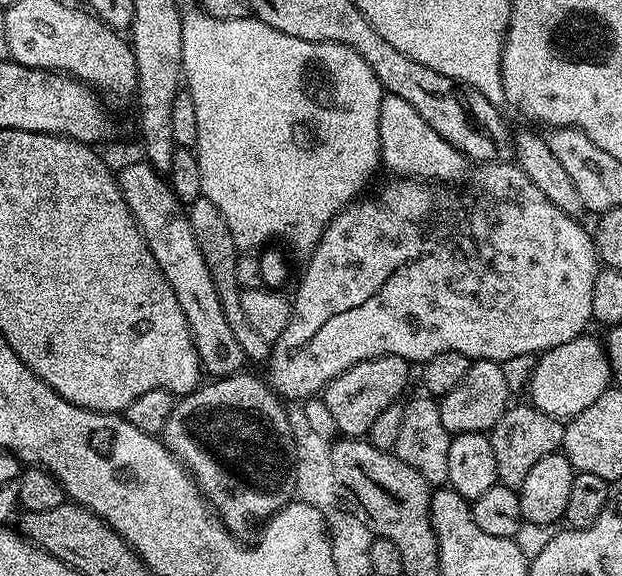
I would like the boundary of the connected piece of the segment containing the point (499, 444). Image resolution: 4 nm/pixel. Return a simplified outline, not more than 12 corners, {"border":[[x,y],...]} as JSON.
{"border":[[528,402],[489,429],[497,483],[521,489],[565,424]]}

